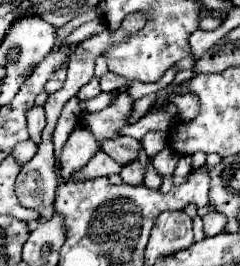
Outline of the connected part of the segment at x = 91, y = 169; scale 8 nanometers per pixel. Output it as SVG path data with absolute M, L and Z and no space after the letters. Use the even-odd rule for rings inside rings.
M98 146L98 152L90 158L90 162L82 166L80 170L76 170L70 178L72 180L94 180L94 178L112 176L112 174L120 174L120 166L112 164L112 158L102 150L102 146Z

